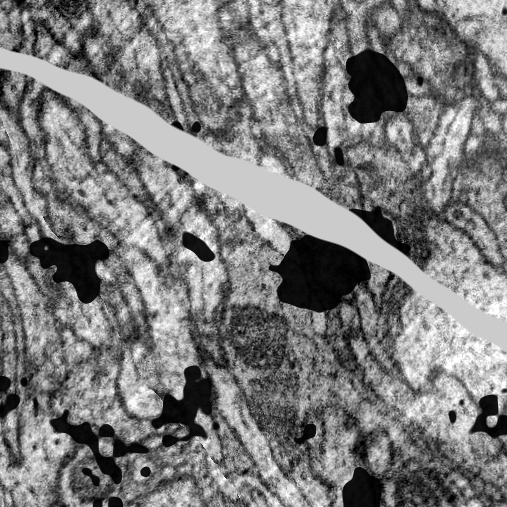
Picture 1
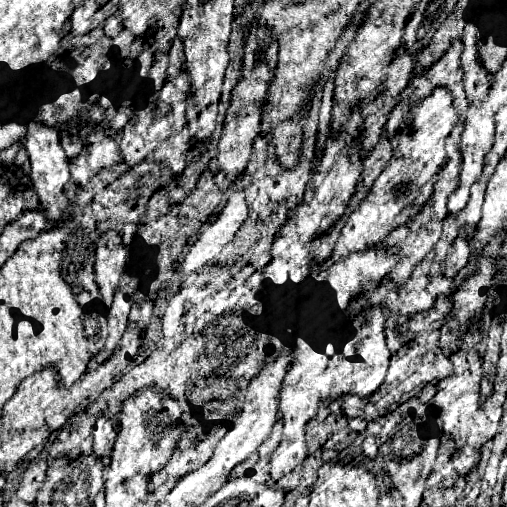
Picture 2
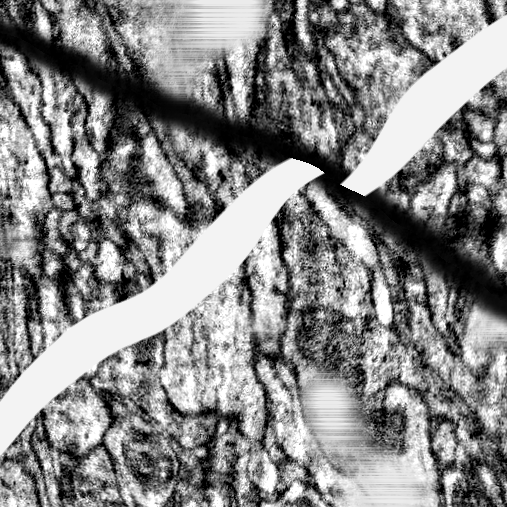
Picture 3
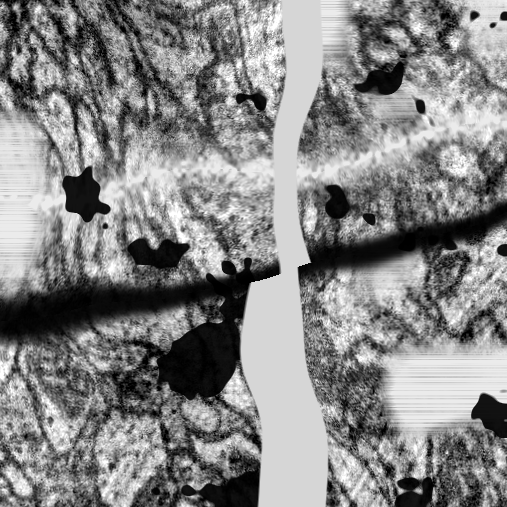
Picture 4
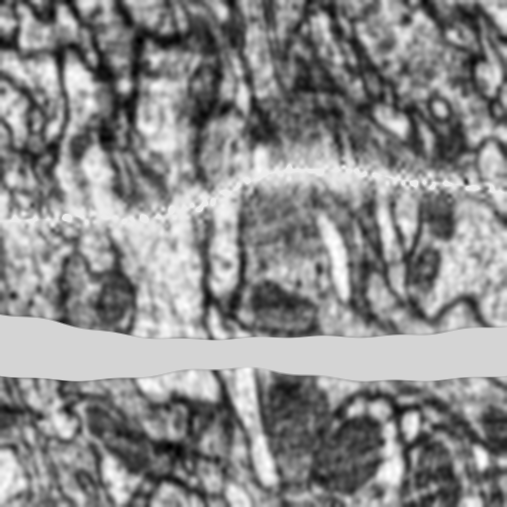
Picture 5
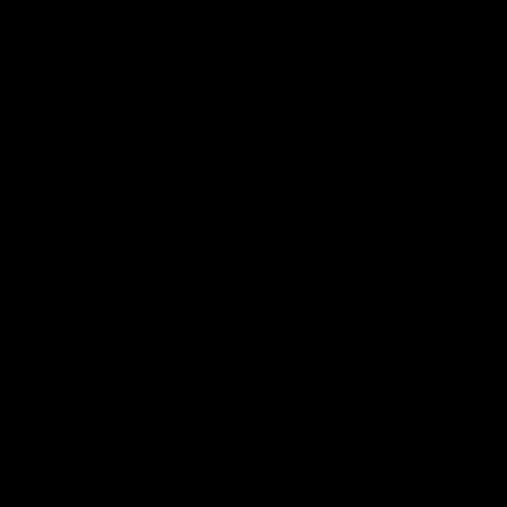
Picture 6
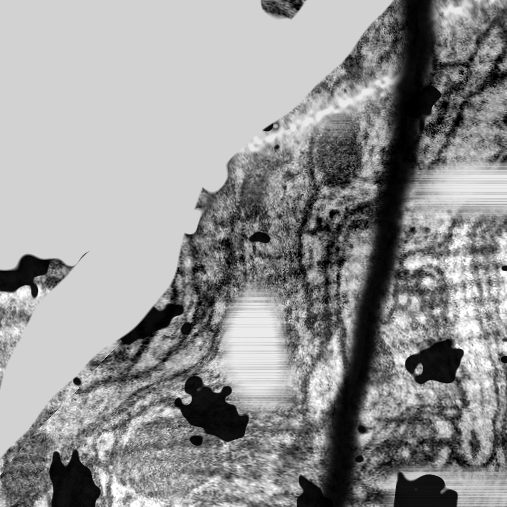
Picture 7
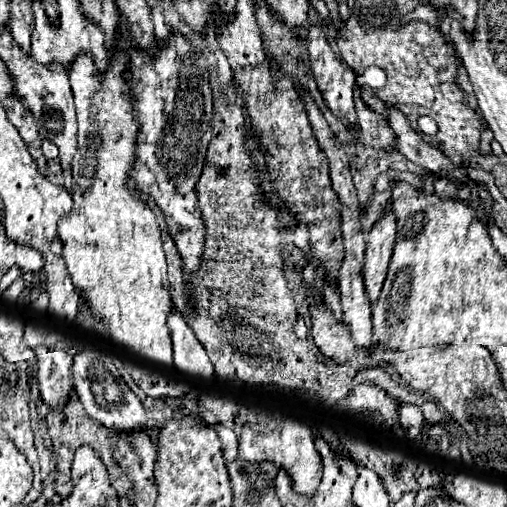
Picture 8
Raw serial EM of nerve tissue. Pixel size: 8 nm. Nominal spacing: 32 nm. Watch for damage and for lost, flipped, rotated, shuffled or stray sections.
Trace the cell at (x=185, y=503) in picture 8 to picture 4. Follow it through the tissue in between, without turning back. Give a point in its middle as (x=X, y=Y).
(x=132, y=470)

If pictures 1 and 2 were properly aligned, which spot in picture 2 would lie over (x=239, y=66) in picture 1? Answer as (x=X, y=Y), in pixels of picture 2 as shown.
(x=262, y=111)

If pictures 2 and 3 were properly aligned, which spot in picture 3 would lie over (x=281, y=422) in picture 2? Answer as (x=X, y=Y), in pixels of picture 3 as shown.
(x=266, y=435)

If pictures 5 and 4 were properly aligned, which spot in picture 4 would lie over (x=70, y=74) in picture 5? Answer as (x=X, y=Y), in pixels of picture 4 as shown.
(x=80, y=116)

